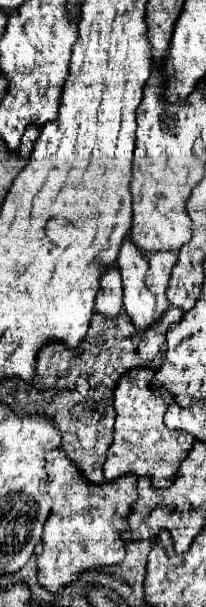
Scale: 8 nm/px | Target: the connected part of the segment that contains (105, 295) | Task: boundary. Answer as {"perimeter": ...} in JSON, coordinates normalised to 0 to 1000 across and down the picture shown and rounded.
{"perimeter":[[[529,438],[529,445],[490,451],[461,511],[519,524],[558,524],[597,511],[597,468],[587,468],[587,451],[558,438]]]}

